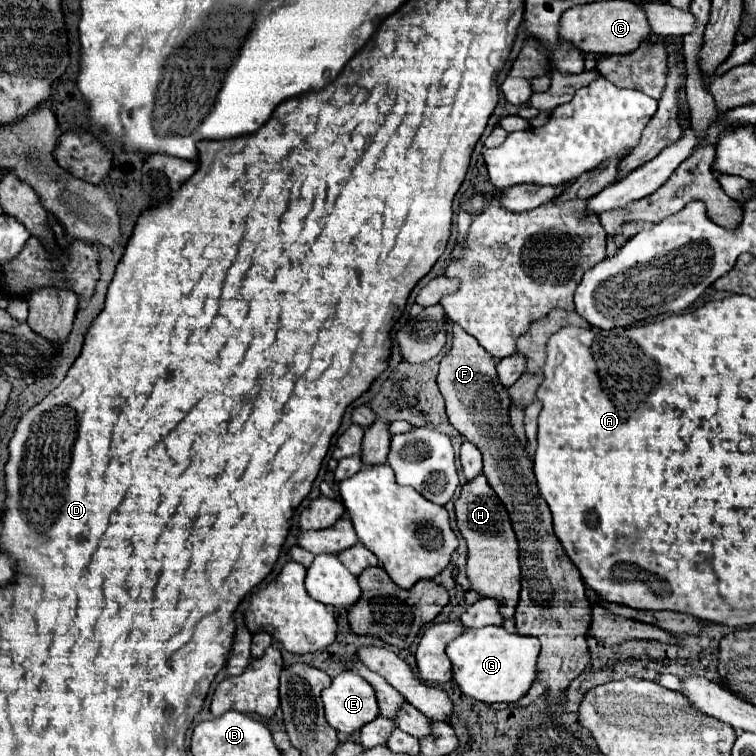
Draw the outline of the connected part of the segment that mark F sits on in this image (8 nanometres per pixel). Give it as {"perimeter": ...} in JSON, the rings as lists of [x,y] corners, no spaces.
{"perimeter":[[[454,325],[452,335],[452,349],[440,361],[438,387],[444,395],[450,423],[462,437],[480,449],[484,457],[484,475],[510,513],[522,567],[522,591],[514,619],[518,633],[534,635],[542,643],[538,657],[538,681],[546,683],[550,703],[556,705],[568,683],[578,677],[590,661],[586,633],[592,619],[592,605],[586,597],[582,575],[554,535],[548,503],[540,495],[534,477],[534,457],[516,439],[510,425],[510,395],[498,381],[494,357],[462,327]]]}

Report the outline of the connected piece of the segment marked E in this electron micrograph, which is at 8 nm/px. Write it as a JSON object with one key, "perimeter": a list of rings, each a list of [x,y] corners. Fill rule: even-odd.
{"perimeter":[[[344,671],[340,673],[332,685],[328,689],[322,691],[322,701],[324,701],[324,711],[326,711],[326,721],[340,733],[354,733],[360,727],[364,727],[366,723],[374,721],[380,715],[378,709],[378,701],[376,701],[376,693],[372,689],[372,685],[368,681],[364,681],[364,677],[360,677],[356,671]]]}

